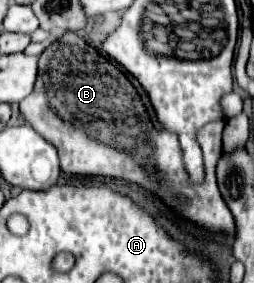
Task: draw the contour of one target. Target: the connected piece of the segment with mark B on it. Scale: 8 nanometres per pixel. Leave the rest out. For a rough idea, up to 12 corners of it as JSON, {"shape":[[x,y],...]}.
{"shape":[[80,35],[40,55],[26,123],[64,173],[136,183],[236,235],[216,185],[224,123],[196,131],[206,181],[132,81]]}

